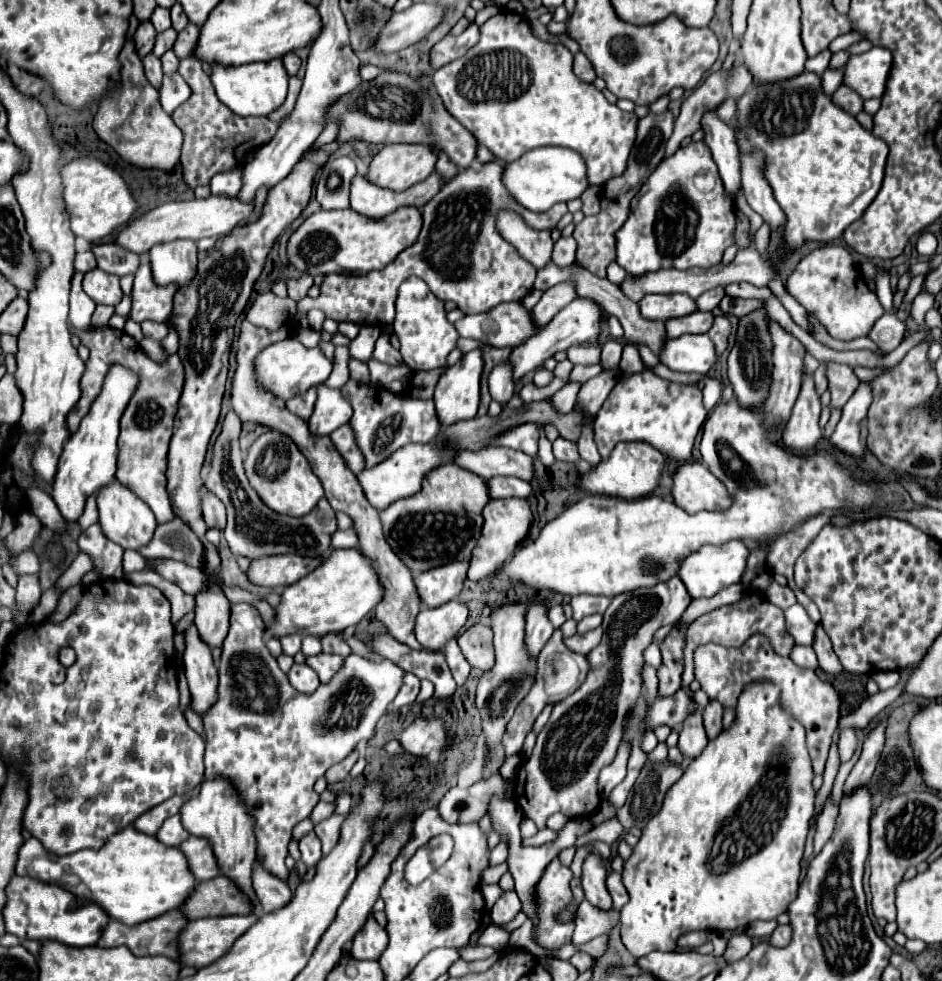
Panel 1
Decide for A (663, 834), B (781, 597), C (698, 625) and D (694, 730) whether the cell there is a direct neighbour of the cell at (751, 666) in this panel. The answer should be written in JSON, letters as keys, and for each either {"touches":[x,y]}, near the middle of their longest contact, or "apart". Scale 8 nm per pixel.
{"A":{"touches":[786,711]},"B":"apart","C":{"touches":[735,647]},"D":"apart"}

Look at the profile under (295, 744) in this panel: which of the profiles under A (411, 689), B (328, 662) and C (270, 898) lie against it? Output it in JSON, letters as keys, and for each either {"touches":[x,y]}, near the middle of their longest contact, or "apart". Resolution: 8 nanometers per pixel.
{"A":{"touches":[397,691]},"B":{"touches":[334,674]},"C":{"touches":[270,872]}}

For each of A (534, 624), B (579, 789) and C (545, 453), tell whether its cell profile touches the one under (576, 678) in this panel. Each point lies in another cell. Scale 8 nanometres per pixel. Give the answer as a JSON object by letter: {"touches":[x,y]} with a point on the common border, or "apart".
{"A":{"touches":[546,642]},"B":{"touches":[579,685]},"C":"apart"}

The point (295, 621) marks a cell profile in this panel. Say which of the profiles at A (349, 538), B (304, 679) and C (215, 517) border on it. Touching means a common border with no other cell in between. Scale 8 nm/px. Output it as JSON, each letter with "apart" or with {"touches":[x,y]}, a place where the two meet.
{"A":{"touches":[342,548]},"B":"apart","C":"apart"}

